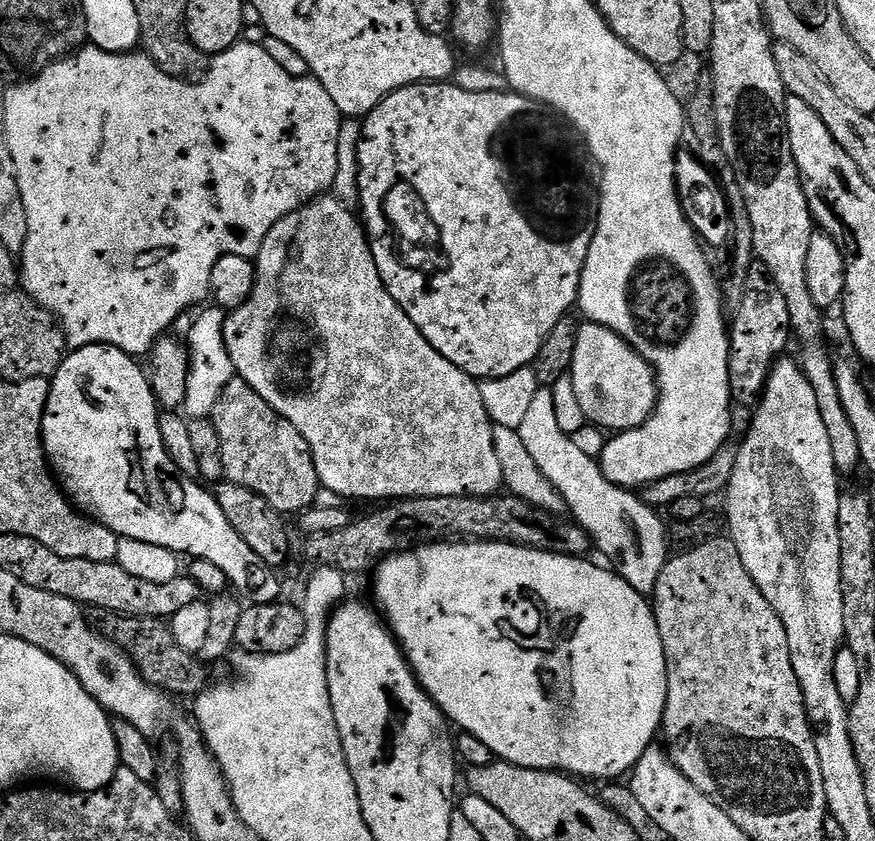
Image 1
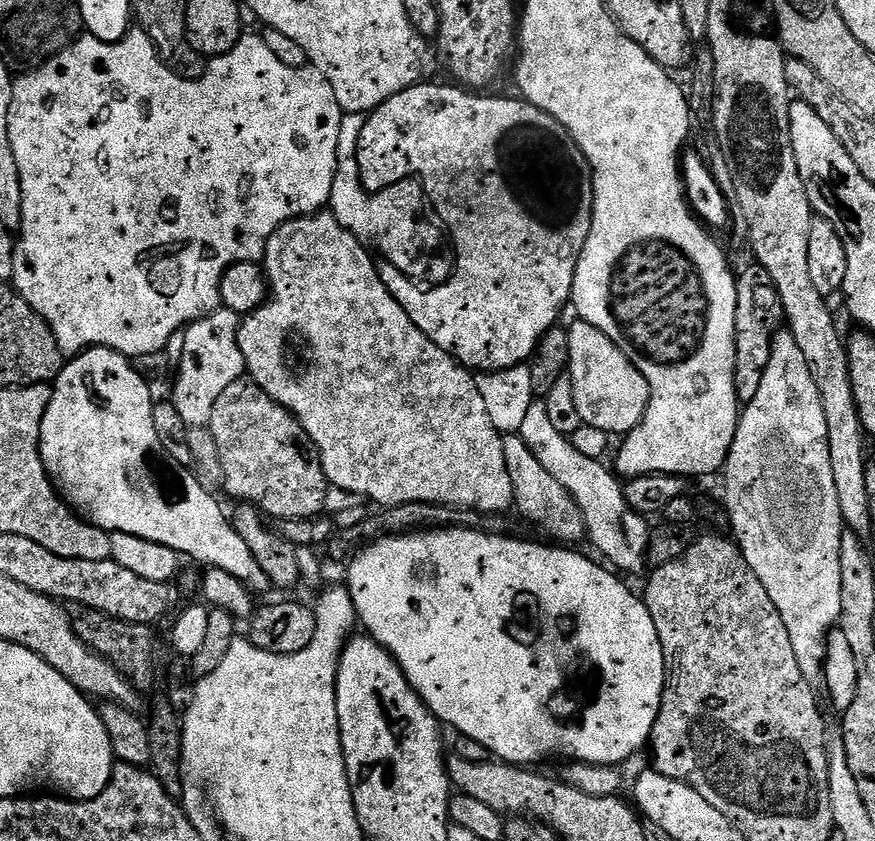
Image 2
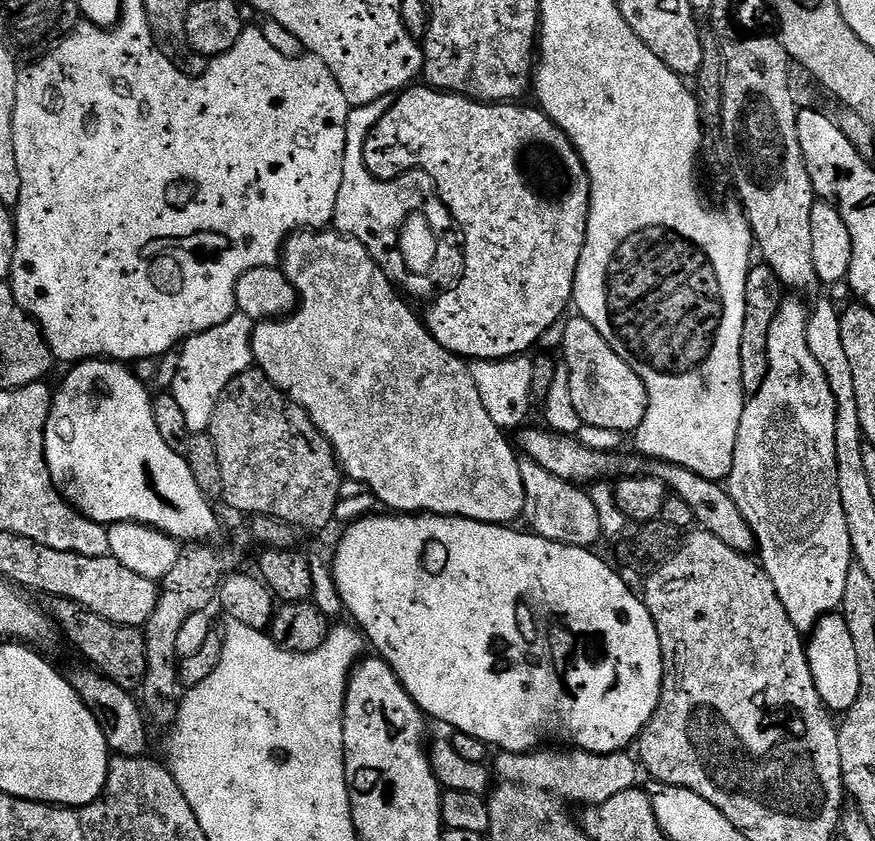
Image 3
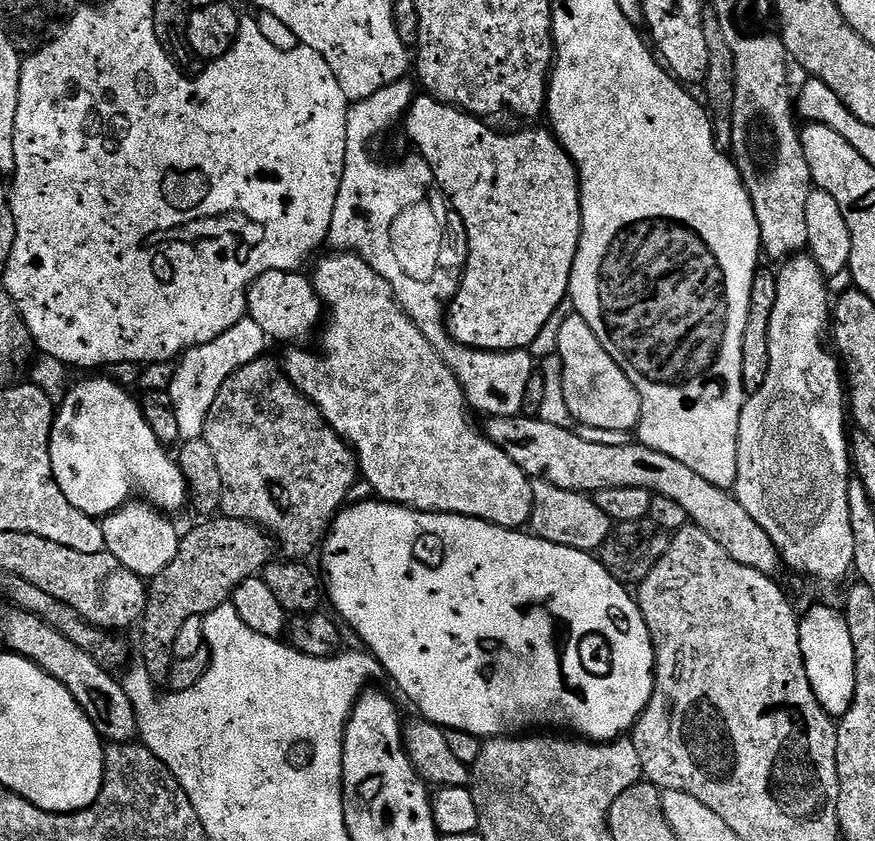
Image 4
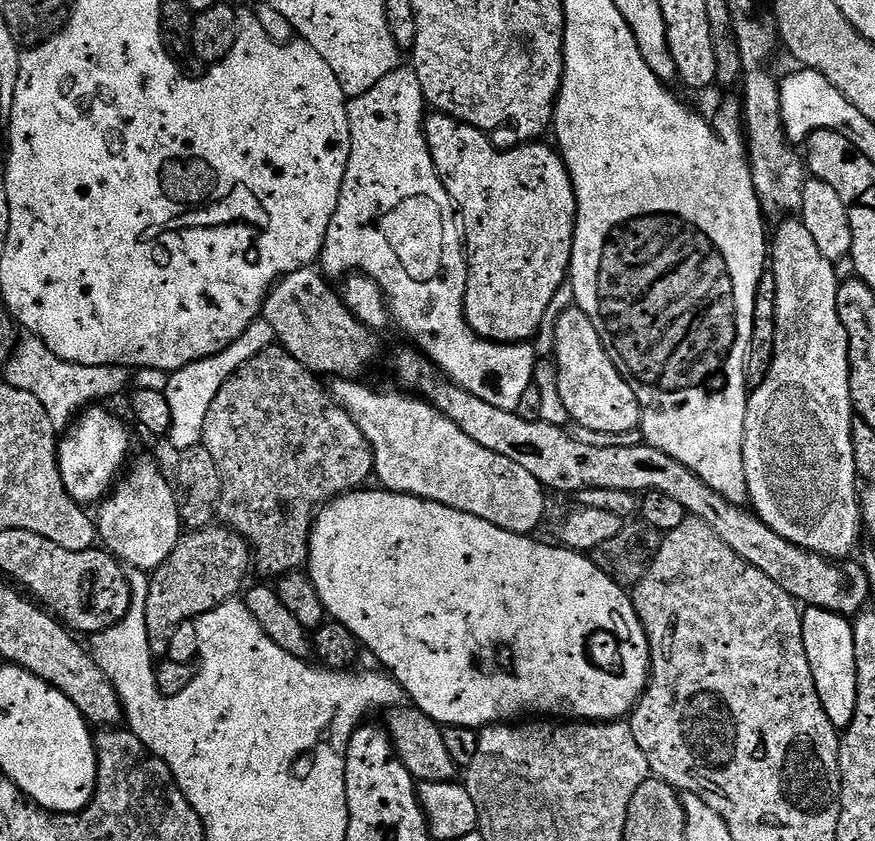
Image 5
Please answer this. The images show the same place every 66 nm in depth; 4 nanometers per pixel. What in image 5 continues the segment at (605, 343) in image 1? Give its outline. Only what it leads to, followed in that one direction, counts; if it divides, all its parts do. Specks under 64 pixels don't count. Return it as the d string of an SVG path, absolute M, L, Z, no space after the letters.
M569 306L556 320L556 353L554 353L558 370L558 391L562 393L562 403L566 405L568 418L572 424L586 426L586 430L594 430L602 434L626 434L635 432L640 426L640 407L634 390L618 374L614 362L606 354L602 346L602 338L598 338L598 330L594 330L594 322L586 318L581 308Z

